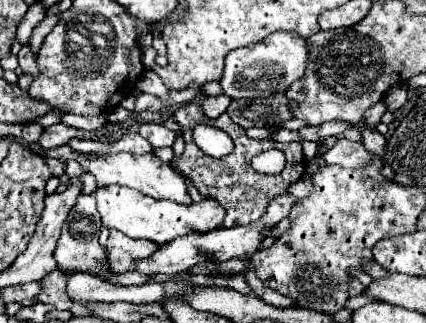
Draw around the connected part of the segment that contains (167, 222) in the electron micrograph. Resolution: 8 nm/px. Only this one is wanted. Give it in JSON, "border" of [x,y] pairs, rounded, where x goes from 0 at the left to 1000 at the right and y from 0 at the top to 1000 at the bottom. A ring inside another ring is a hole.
{"border":[[[254,573],[254,579],[230,579],[221,591],[225,616],[225,647],[239,672],[239,697],[254,709],[277,709],[296,721],[300,734],[315,740],[352,740],[371,759],[390,759],[418,728],[441,728],[441,715],[465,715],[465,721],[488,721],[498,709],[512,709],[521,697],[521,678],[531,653],[512,622],[502,616],[479,616],[474,628],[451,628],[441,635],[418,635],[408,622],[366,622],[357,610],[343,610],[315,585],[296,585],[282,573]]]}

